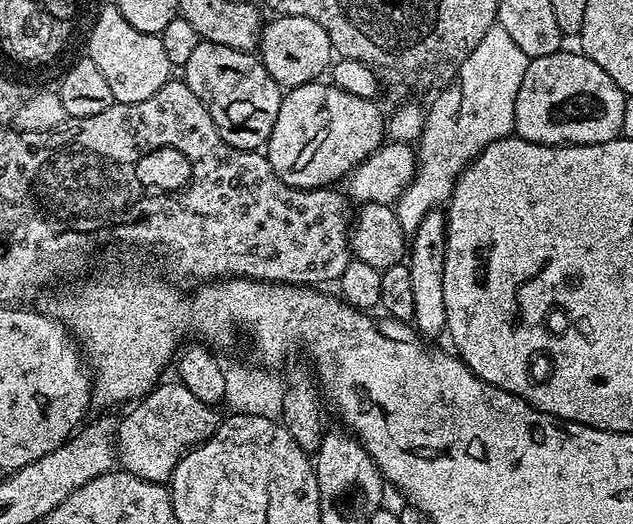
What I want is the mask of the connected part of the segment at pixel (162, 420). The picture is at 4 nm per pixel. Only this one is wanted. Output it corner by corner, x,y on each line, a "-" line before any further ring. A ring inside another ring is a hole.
179,381
161,382
129,411
132,412
115,426
116,463
142,481
163,485
171,480
184,455
209,439
222,422
213,408
198,401

